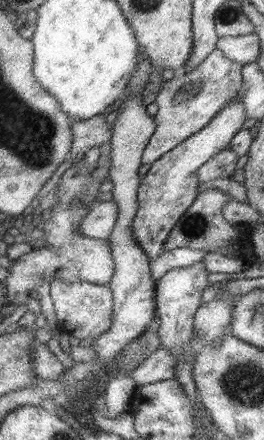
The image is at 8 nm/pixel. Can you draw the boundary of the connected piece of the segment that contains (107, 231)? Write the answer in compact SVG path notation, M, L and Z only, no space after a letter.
M113 200L93 201L78 232L84 236L107 240L112 234L119 212L118 205Z

